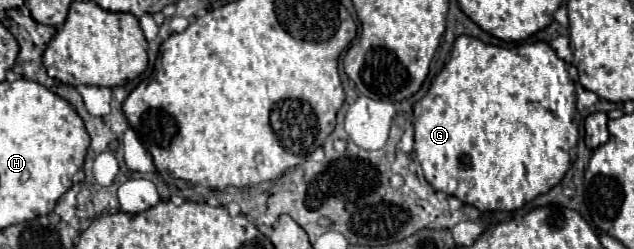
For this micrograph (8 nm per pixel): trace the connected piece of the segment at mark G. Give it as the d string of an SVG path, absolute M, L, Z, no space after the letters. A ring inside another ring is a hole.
M461 35L457 37L453 51L451 51L451 59L447 61L447 65L441 69L441 73L435 77L429 93L415 103L413 107L415 113L415 157L421 163L425 181L435 187L437 191L443 191L447 195L455 195L457 199L461 199L467 205L477 207L479 211L515 211L519 207L523 207L527 201L535 199L541 193L547 193L549 189L553 189L567 173L567 169L571 167L571 151L575 149L575 139L579 137L579 127L575 123L575 85L569 79L569 71L567 71L567 63L563 59L559 59L555 55L555 51L549 47L549 43L545 41L533 41L533 43L519 43L511 49L507 47L495 47L495 45L485 45L483 41L475 39L475 37L467 37Z

